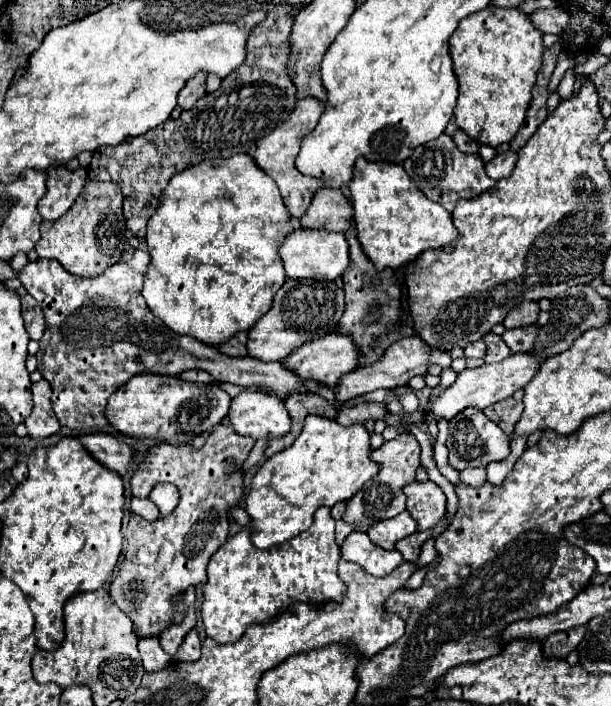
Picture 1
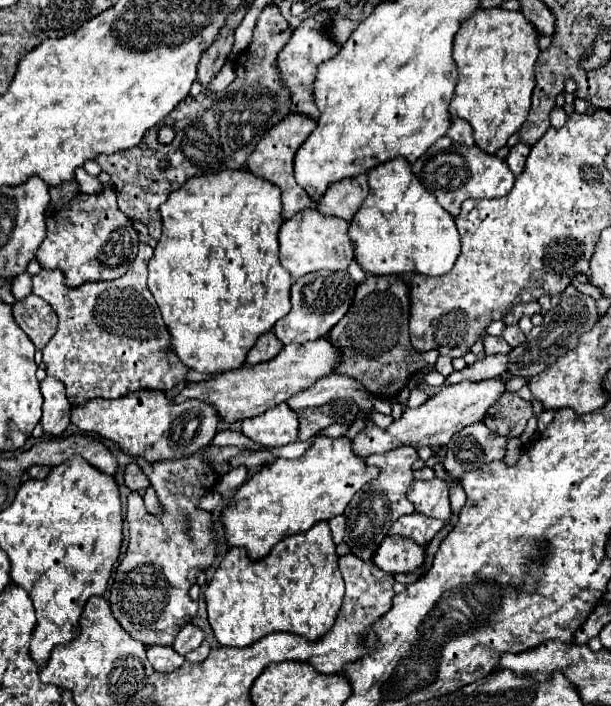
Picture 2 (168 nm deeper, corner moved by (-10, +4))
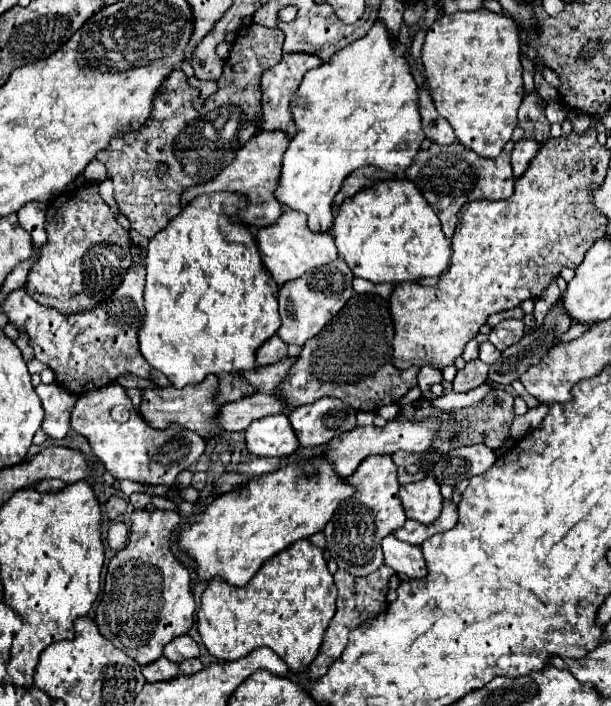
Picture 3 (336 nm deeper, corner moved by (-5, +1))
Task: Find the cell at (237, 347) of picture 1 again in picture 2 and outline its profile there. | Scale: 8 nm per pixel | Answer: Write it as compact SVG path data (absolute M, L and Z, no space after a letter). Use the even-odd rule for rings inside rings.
M266 332L258 338L258 342L254 344L254 348L248 352L248 364L260 364L260 362L268 362L270 358L274 358L280 350L282 350L282 342L272 334Z

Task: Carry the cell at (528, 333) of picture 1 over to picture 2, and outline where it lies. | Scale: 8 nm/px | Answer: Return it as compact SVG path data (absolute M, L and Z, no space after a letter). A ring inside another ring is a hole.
M514 324L514 326L506 326L504 328L504 332L502 332L502 338L512 346L512 348L516 348L520 342L524 342L524 334L522 334L522 330Z

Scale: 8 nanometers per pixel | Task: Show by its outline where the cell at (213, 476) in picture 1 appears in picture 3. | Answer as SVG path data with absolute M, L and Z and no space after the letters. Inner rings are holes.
M141 509L133 511L129 519L129 539L127 545L117 551L107 567L103 599L95 611L95 621L99 631L121 651L133 657L137 663L147 665L163 655L163 647L179 635L185 635L195 621L195 601L191 597L191 577L189 569L179 563L171 551L171 535L177 527L177 513L155 509L153 513Z

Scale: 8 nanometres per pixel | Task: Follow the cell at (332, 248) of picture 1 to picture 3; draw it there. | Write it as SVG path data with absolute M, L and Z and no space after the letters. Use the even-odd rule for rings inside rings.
M285 209L285 213L275 225L261 229L257 233L257 243L261 251L261 261L265 263L267 271L273 275L273 279L279 285L293 281L311 269L333 263L339 257L333 235L329 231L319 231L319 233L311 231L307 227L307 215L293 209Z

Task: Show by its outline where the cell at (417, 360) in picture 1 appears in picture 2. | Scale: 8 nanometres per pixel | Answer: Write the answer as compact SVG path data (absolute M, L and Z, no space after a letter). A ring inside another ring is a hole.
M340 374L324 376L322 380L318 380L318 384L312 384L310 388L290 396L286 400L286 404L294 412L298 412L298 410L304 410L304 408L328 404L330 400L336 400L336 398L352 398L360 406L362 412L368 412L374 418L374 422L380 428L388 428L392 424L390 416L374 412L374 396L372 394L366 396L366 392L362 392L362 386L354 378L340 376Z

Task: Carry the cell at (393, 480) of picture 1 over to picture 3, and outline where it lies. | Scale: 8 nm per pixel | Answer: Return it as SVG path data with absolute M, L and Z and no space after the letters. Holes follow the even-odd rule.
M371 455L357 467L351 477L347 477L347 483L355 485L357 491L337 507L325 525L325 537L331 557L339 569L351 573L353 577L365 577L383 565L381 539L397 527L403 527L407 519L399 501L397 465L393 463L391 455Z

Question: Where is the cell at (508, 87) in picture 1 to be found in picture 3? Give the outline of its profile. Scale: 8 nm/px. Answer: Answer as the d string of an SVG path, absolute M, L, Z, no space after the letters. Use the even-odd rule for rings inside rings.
M489 9L443 15L427 31L421 59L435 109L451 123L457 139L481 157L497 157L517 125L517 109L525 95L519 45L515 21Z

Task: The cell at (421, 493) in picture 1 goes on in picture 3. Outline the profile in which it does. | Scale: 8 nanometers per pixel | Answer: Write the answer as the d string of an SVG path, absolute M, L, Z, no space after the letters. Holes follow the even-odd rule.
M431 475L419 483L403 485L399 491L399 499L405 507L407 519L419 521L423 525L431 525L441 515L443 497L437 481Z

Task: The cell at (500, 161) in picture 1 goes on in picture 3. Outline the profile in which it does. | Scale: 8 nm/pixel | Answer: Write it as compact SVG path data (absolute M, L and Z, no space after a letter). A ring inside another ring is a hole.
M521 139L515 143L511 153L511 165L513 165L515 177L521 177L525 173L529 161L535 157L537 151L539 151L539 143L535 143L533 139Z

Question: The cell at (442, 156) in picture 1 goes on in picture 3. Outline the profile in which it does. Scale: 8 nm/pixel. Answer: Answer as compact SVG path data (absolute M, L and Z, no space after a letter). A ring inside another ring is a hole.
M457 141L453 145L433 143L429 149L421 149L413 165L405 171L405 175L423 193L427 203L433 207L433 211L441 219L443 233L447 237L453 235L457 213L465 203L473 199L489 199L489 201L507 199L513 195L513 185L515 185L509 155L501 153L495 159L483 159L473 149Z

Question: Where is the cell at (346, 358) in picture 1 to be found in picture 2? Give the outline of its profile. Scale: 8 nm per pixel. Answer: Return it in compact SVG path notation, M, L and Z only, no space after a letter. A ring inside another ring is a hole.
M318 338L314 342L306 342L306 344L288 344L282 348L282 352L262 364L256 366L242 366L238 370L232 372L222 372L212 376L210 380L202 380L202 382L192 382L188 384L176 398L174 402L182 402L188 398L196 398L196 400L206 400L206 404L214 404L218 416L222 422L234 424L238 420L246 420L246 418L254 418L262 412L266 412L268 408L278 406L280 402L286 402L286 398L290 398L292 394L310 388L318 378L332 374L332 370L338 366L340 362L340 350L330 344L330 340L326 338Z

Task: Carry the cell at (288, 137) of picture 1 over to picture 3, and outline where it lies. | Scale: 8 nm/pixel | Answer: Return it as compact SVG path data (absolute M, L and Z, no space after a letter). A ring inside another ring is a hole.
M259 131L245 147L241 147L241 151L237 153L237 159L225 167L225 171L221 171L221 175L217 175L217 179L201 185L201 187L189 187L189 191L181 197L185 207L193 197L203 195L203 193L213 193L213 191L235 191L235 193L243 193L249 199L249 207L245 211L239 213L241 221L247 221L247 225L251 229L261 229L261 227L269 227L273 223L277 223L277 219L283 215L283 203L277 203L275 197L275 189L279 187L279 177L281 177L281 161L283 161L283 153L287 151L289 139L283 131Z

